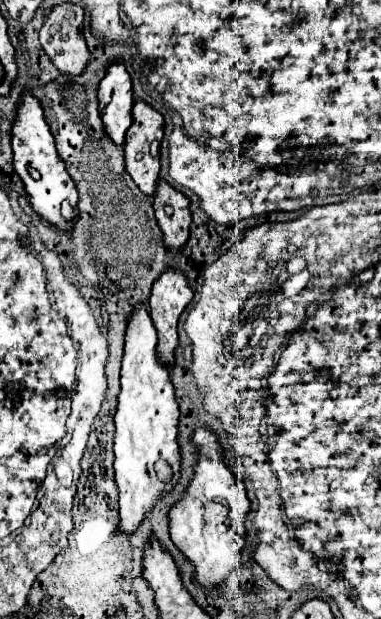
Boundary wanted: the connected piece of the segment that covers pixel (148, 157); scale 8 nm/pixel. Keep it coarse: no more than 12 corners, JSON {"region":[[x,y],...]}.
{"region":[[135,102],[127,172],[145,196],[159,182],[163,116]]}

